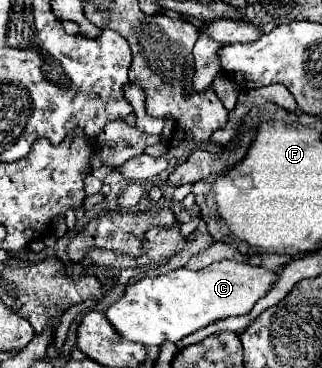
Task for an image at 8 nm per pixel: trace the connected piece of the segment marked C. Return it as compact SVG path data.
M218 261L200 271L182 267L170 271L168 275L144 277L130 283L124 295L108 307L106 319L126 341L136 341L142 345L162 345L164 341L176 343L218 319L248 313L254 303L266 295L274 279L274 271L238 261Z

